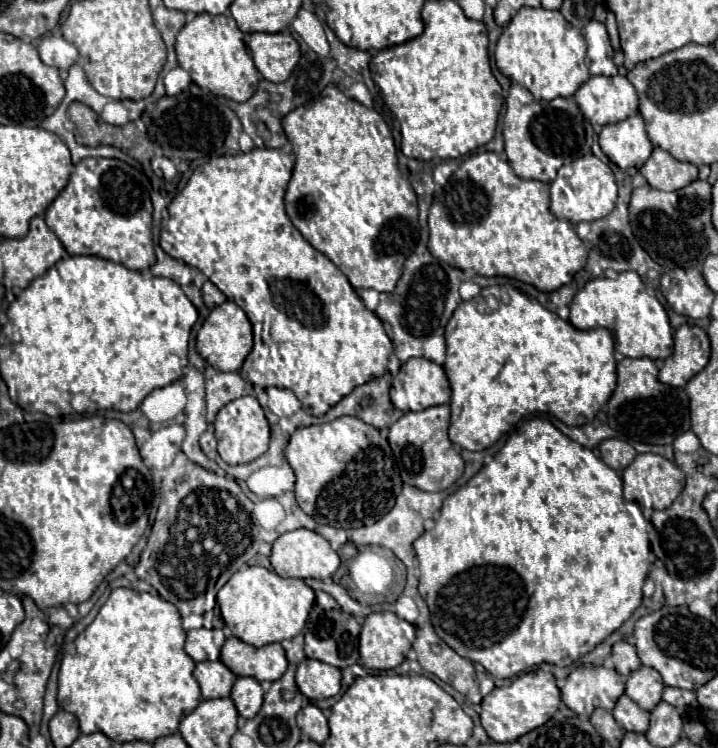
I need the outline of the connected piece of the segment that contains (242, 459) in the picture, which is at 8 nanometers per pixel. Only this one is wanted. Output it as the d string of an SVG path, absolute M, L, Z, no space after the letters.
M240 397L226 403L216 415L214 429L216 429L216 439L218 439L218 455L230 465L250 463L268 449L270 427L256 397Z

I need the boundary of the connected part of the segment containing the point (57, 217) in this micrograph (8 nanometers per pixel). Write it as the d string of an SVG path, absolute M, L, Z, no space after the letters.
M86 157L70 175L68 185L62 189L62 193L52 201L52 205L46 209L44 219L46 225L56 233L56 237L62 241L66 251L70 255L96 255L110 261L116 261L120 265L126 265L128 269L148 269L156 263L154 255L154 241L152 236L152 203L150 203L150 181L144 173L136 171L124 161L118 159L104 159L104 169L98 159Z

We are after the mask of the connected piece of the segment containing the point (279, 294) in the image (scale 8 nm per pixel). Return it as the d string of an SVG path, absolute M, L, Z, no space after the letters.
M288 142L280 149L252 149L248 153L238 153L232 155L232 157L214 157L210 159L206 165L200 165L190 181L186 183L186 187L172 199L172 203L168 205L168 211L170 211L170 219L168 219L168 229L164 229L160 233L160 247L174 259L180 259L184 261L186 265L192 265L196 269L200 269L222 293L225 294L227 299L233 300L238 307L242 307L250 319L253 327L253 347L250 351L250 355L246 357L240 374L246 381L250 381L252 385L256 387L284 387L284 389L290 389L298 401L304 405L304 411L314 415L314 417L322 417L330 407L334 407L342 397L346 397L354 387L358 385L364 385L366 381L370 381L372 377L378 377L378 375L384 375L386 371L389 357L394 351L392 341L384 333L384 327L382 327L382 321L370 313L362 299L356 295L354 287L348 283L346 275L326 257L322 255L320 251L316 251L302 235L298 229L294 229L292 221L288 219L286 211L284 211L284 193L286 193L286 185L290 181L292 170L294 167L294 155L292 152L292 146Z

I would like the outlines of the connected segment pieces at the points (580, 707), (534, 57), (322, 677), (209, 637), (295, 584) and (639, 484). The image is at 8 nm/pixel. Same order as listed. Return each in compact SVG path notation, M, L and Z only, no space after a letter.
M576 667L562 687L562 701L576 713L590 717L596 707L612 711L624 693L624 677L606 667Z
M522 7L504 27L494 55L498 69L518 85L526 87L538 101L570 97L590 79L590 71L584 65L586 41L582 33L560 15L560 11Z
M304 659L296 669L296 685L308 699L334 697L340 691L340 671L316 659Z
M204 627L188 631L184 649L194 661L204 661L204 659L216 661L220 655L220 647L214 641L214 631L204 629Z
M242 567L218 591L216 601L232 635L252 647L264 647L292 639L304 629L314 605L314 591L302 579L284 579L264 567Z
M640 453L622 473L624 481L624 499L634 501L640 507L652 507L652 509L666 509L678 493L684 489L684 473L678 465L668 461L662 455L656 453Z

